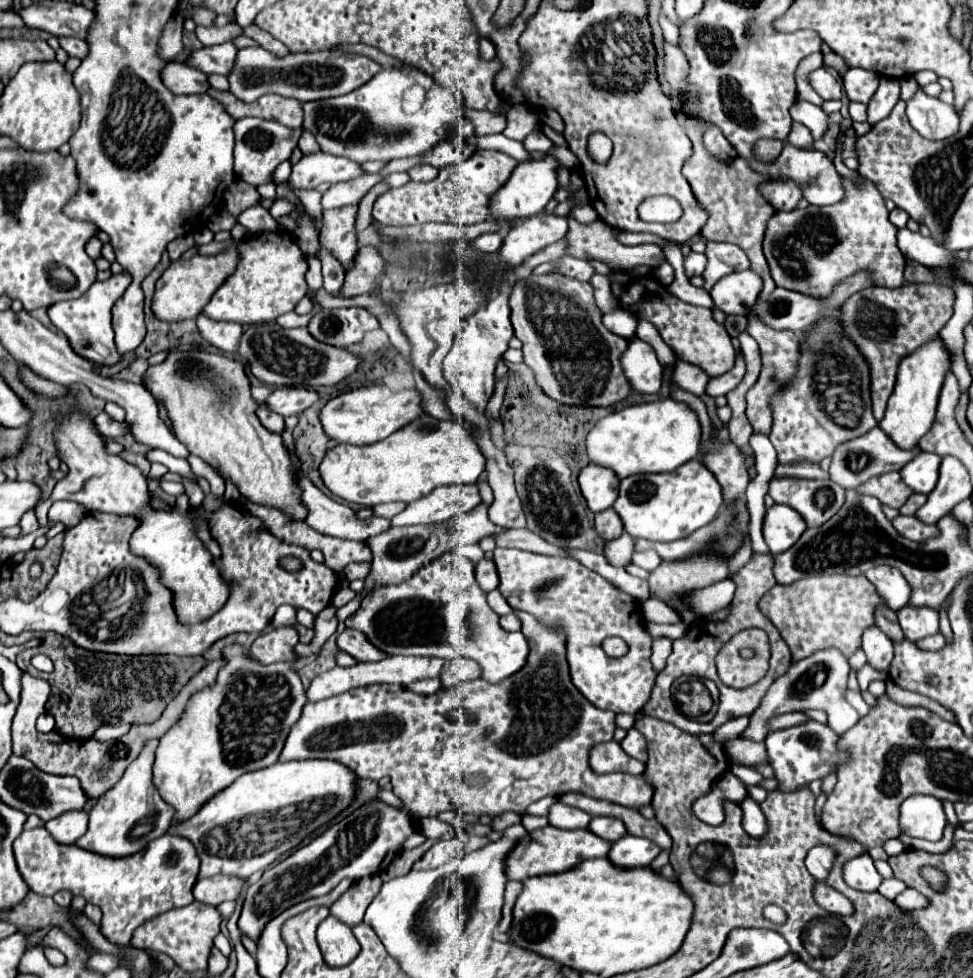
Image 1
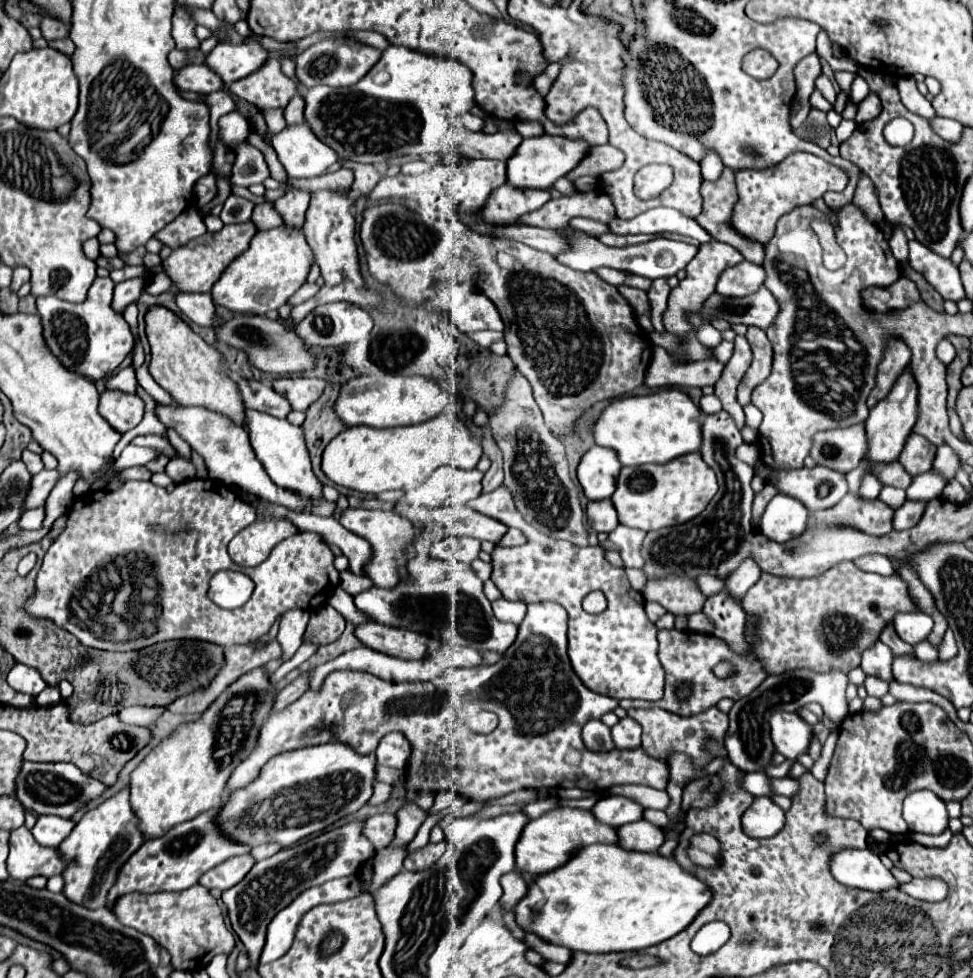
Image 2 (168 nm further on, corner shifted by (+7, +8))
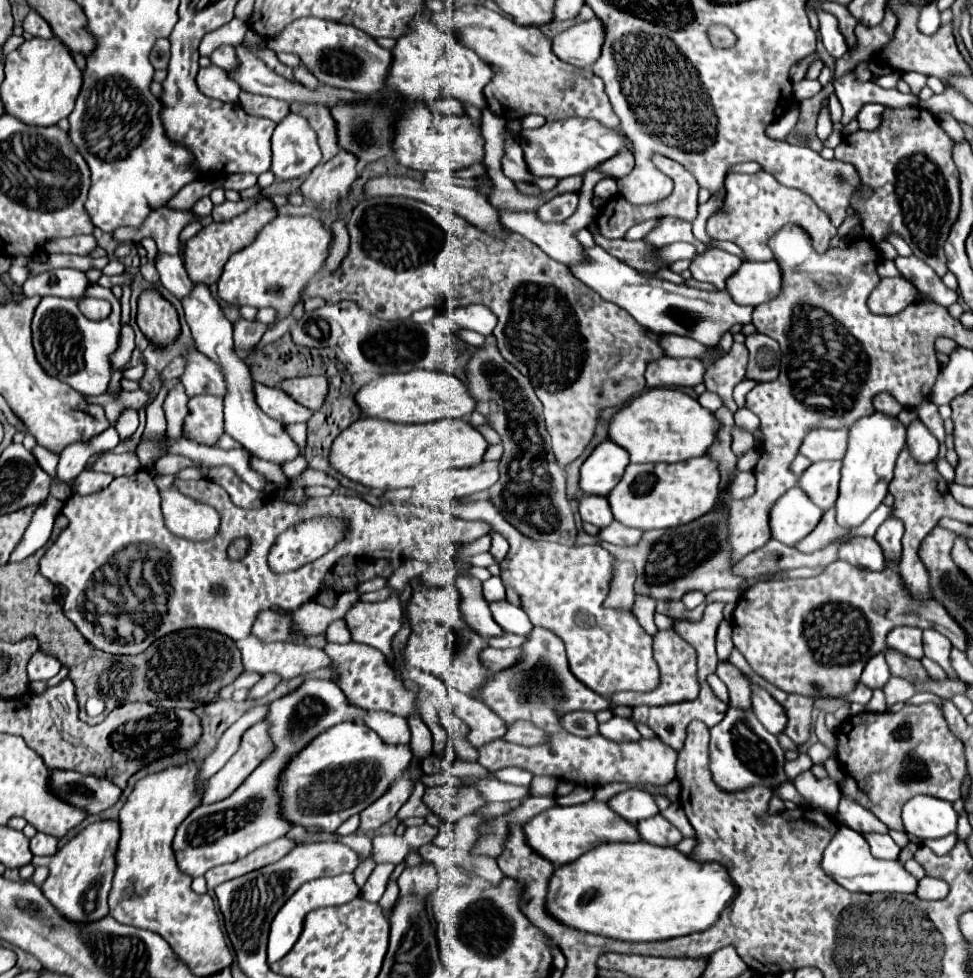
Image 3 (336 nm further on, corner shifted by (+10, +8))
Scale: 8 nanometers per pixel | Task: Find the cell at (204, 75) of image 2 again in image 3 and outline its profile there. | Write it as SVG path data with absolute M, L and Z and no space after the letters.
M216 65L200 69L196 75L196 85L210 99L218 99L218 101L226 101L226 103L238 101L240 87L226 75L224 69L220 69Z

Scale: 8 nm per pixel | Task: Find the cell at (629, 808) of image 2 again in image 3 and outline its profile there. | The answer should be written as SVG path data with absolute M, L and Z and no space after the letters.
M630 789L630 791L622 791L622 793L614 795L608 801L608 807L612 811L616 811L616 815L620 815L632 823L636 823L640 819L654 817L658 813L658 807L652 801L652 797L644 791L638 791L638 789Z

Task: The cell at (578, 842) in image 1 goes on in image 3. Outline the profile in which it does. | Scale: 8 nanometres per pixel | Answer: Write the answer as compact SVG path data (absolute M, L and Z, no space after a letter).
M588 801L570 807L556 805L552 809L546 809L538 817L532 817L524 825L524 839L528 841L528 845L532 845L532 849L536 849L536 853L540 853L540 857L548 857L552 865L566 865L600 843L638 841L638 833L634 823L618 817L606 803Z

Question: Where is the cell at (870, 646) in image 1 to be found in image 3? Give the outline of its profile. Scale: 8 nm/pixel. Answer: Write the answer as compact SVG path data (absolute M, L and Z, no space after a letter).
M878 653L876 657L872 657L864 671L862 671L862 677L860 681L870 687L870 689L882 689L886 685L886 681L890 679L890 669L886 665L886 659L884 659L884 653Z

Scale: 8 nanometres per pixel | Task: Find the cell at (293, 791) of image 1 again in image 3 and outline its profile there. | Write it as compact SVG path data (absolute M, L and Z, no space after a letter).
M338 723L314 737L308 747L304 747L286 763L276 789L280 795L280 815L292 825L302 825L306 829L318 827L322 831L336 831L348 817L352 817L354 813L362 813L370 803L374 803L394 779L402 777L410 761L410 747L382 743L380 737L364 723Z

